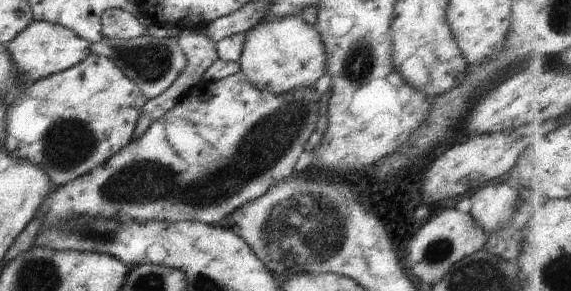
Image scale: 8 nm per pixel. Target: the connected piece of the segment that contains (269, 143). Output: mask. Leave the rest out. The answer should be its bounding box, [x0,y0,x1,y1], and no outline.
[38,71,321,232]

